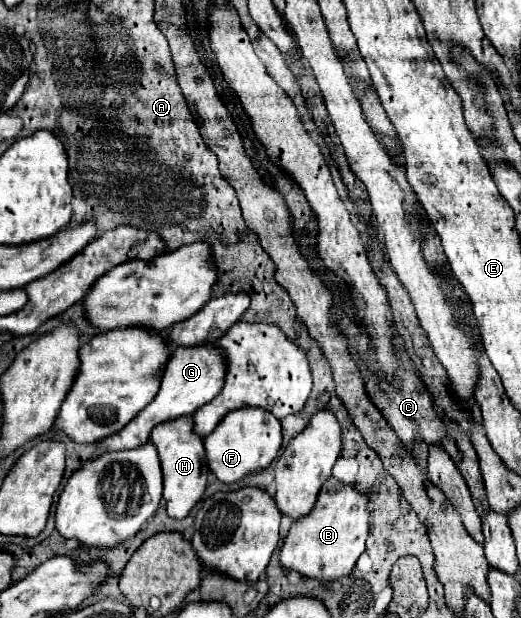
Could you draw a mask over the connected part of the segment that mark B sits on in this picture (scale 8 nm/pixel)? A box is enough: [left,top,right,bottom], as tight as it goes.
[279,479,369,585]

